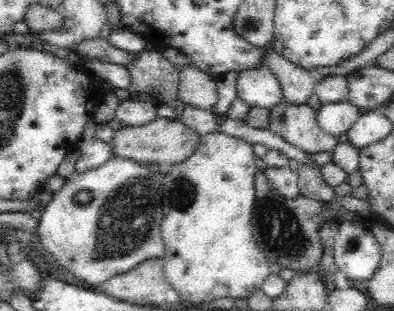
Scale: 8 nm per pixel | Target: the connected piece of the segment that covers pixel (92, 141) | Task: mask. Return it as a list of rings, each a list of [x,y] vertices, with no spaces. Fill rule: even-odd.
[[[92,117],[84,125],[81,142],[78,145],[81,155],[74,164],[74,175],[102,165],[106,160],[113,157],[109,143],[96,139],[96,126],[97,123]]]

